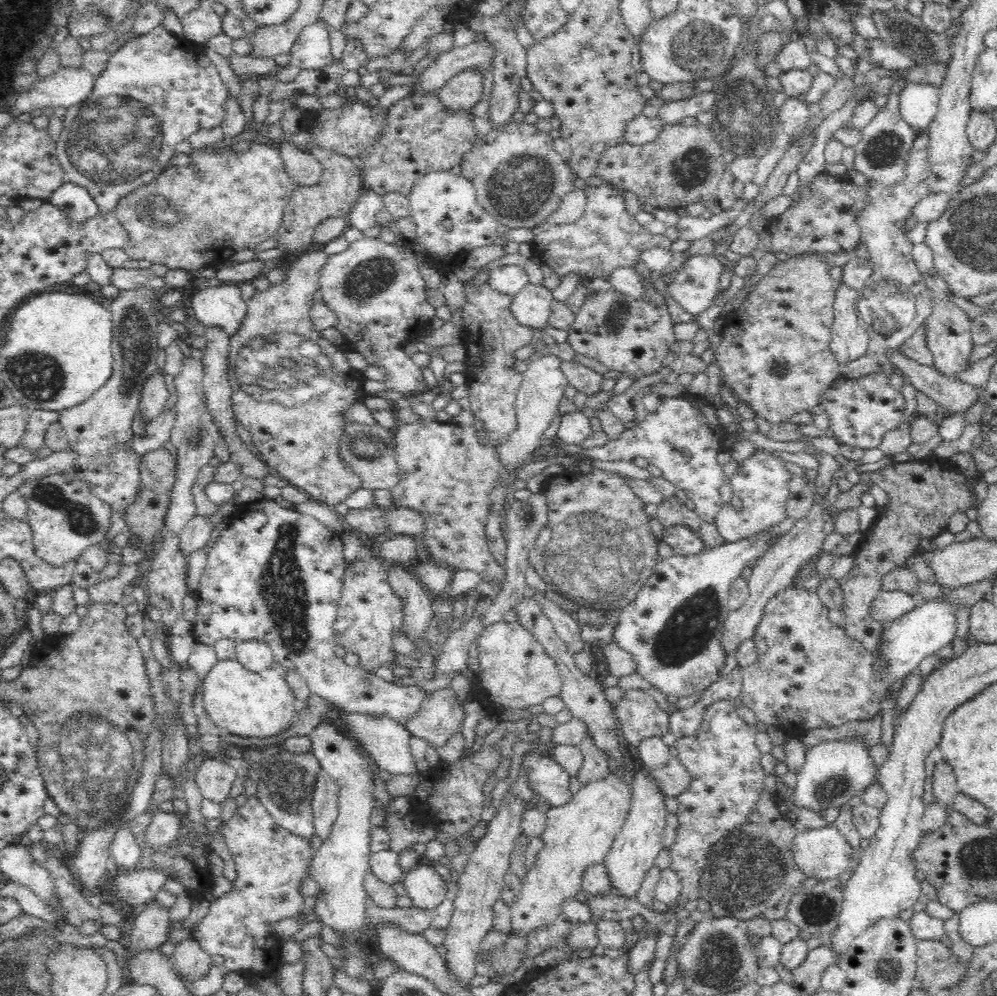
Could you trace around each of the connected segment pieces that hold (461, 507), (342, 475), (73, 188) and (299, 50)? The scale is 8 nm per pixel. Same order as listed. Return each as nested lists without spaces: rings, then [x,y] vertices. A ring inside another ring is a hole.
[[[420,419],[412,424],[396,422],[391,433],[397,479],[388,492],[393,505],[417,512],[419,529],[412,535],[413,540],[424,544],[433,562],[457,567],[458,571],[469,570],[502,594],[507,586],[505,566],[494,558],[484,540],[486,493],[497,473],[495,444],[486,429]]]
[[[324,250],[302,254],[286,269],[282,284],[269,287],[246,302],[243,327],[229,338],[229,379],[233,389],[231,407],[234,418],[252,434],[251,447],[261,460],[266,462],[270,471],[288,479],[310,499],[333,508],[359,488],[358,479],[344,468],[336,449],[342,426],[347,423],[342,412],[353,403],[363,401],[367,394],[363,391],[365,379],[359,370],[345,362],[344,348],[333,345],[309,327],[307,312],[314,302],[312,296],[318,290],[320,272],[329,264],[330,258]]]
[[[70,182],[58,186],[45,202],[59,208],[70,224],[86,224],[98,215],[96,203],[87,190]]]
[[[320,21],[301,28],[287,53],[289,64],[302,70],[329,68],[333,64],[328,30]]]

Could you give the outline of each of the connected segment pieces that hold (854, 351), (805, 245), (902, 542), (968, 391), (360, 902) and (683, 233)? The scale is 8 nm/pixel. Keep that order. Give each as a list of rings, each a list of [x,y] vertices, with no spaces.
[[[839,284],[835,289],[835,299],[833,304],[834,322],[831,332],[831,341],[829,349],[831,355],[835,358],[835,362],[840,366],[840,370],[843,371],[843,367],[848,366],[852,360],[860,358],[867,354],[867,346],[869,343],[869,334],[867,330],[861,328],[859,324],[859,310],[858,303],[860,298],[860,292],[855,288],[852,288],[846,284]]]
[[[825,172],[818,174],[809,184],[802,184],[798,200],[793,200],[784,213],[769,220],[766,230],[770,232],[771,252],[786,253],[789,257],[856,252],[861,243],[856,215],[872,208],[872,190],[869,182],[855,184],[846,175],[834,177]]]
[[[936,456],[926,458],[916,457],[912,461],[894,462],[882,466],[879,470],[870,470],[871,484],[882,487],[889,500],[884,506],[880,506],[880,516],[873,526],[872,532],[866,532],[856,550],[854,564],[850,572],[842,579],[837,580],[844,604],[842,611],[845,615],[843,628],[846,635],[854,640],[858,640],[881,665],[881,669],[886,669],[888,673],[893,672],[891,659],[889,656],[889,641],[885,638],[887,624],[874,620],[870,615],[871,605],[874,598],[878,595],[882,578],[892,569],[903,563],[910,555],[914,554],[922,538],[930,538],[934,534],[940,534],[946,530],[947,520],[950,515],[958,508],[970,508],[976,506],[976,497],[972,490],[968,492],[968,486],[964,476],[954,472],[954,464],[945,459],[938,459]]]
[[[894,352],[888,358],[910,378],[910,384],[951,414],[968,412],[974,404],[980,402],[981,392],[974,386],[958,381],[953,376],[944,376],[934,367],[922,366],[908,360],[901,352]]]
[[[320,723],[309,735],[311,751],[319,760],[320,770],[342,785],[339,794],[338,816],[331,824],[330,830],[322,841],[315,842],[315,847],[307,860],[306,876],[318,886],[318,894],[314,906],[316,918],[322,920],[327,932],[342,929],[353,929],[361,925],[365,898],[362,881],[364,870],[368,868],[371,855],[368,848],[370,813],[374,809],[371,800],[374,785],[370,778],[370,767],[365,754],[359,746],[348,739],[338,728],[328,723]]]
[[[737,198],[737,202],[732,206],[731,209],[727,211],[719,212],[717,214],[712,214],[711,218],[703,219],[702,216],[694,217],[692,215],[686,214],[680,215],[677,218],[677,228],[680,230],[680,238],[685,239],[690,242],[699,242],[704,236],[708,236],[711,230],[721,227],[726,221],[736,218],[740,211],[745,211],[747,207],[744,200]]]

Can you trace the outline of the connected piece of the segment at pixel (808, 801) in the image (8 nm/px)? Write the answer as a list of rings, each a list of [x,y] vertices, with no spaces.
[[[832,741],[811,746],[804,764],[797,772],[796,784],[792,788],[789,801],[796,810],[816,812],[826,808],[840,808],[856,794],[861,794],[870,786],[876,768],[869,751],[859,742]]]

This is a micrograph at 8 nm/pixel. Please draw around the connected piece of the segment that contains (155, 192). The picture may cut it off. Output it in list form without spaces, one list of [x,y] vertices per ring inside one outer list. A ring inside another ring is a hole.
[[[262,140],[240,153],[213,153],[209,148],[206,152],[192,151],[189,156],[191,165],[171,164],[155,180],[125,194],[118,201],[114,215],[127,230],[128,240],[124,248],[129,260],[146,260],[164,264],[170,270],[185,269],[195,273],[204,265],[220,265],[234,253],[274,236],[284,205],[294,189],[288,183],[275,146]]]

